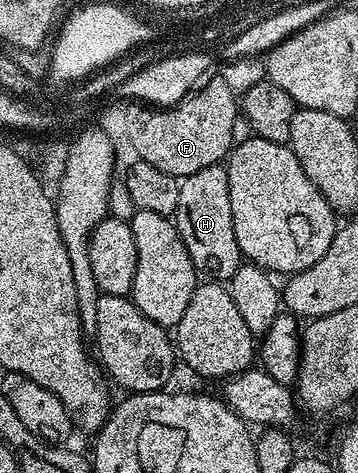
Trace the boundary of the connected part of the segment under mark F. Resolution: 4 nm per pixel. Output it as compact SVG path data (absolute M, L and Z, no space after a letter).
M214 75L214 78L208 81L177 105L151 107L146 103L127 104L128 136L136 147L139 161L152 163L152 167L160 167L160 171L168 171L168 175L181 179L188 175L196 175L196 171L204 171L204 167L212 167L227 160L234 145L232 123L236 123L240 115L240 101L234 89L228 87L228 83L224 83L222 76Z

